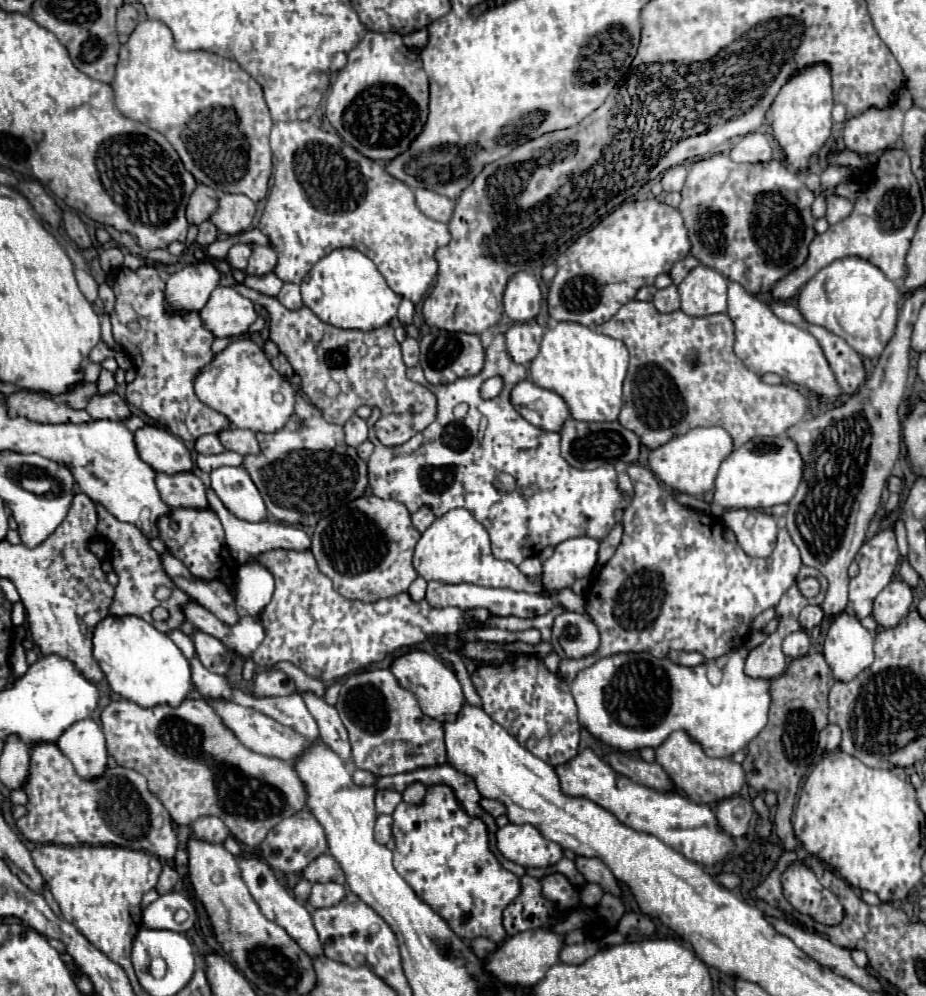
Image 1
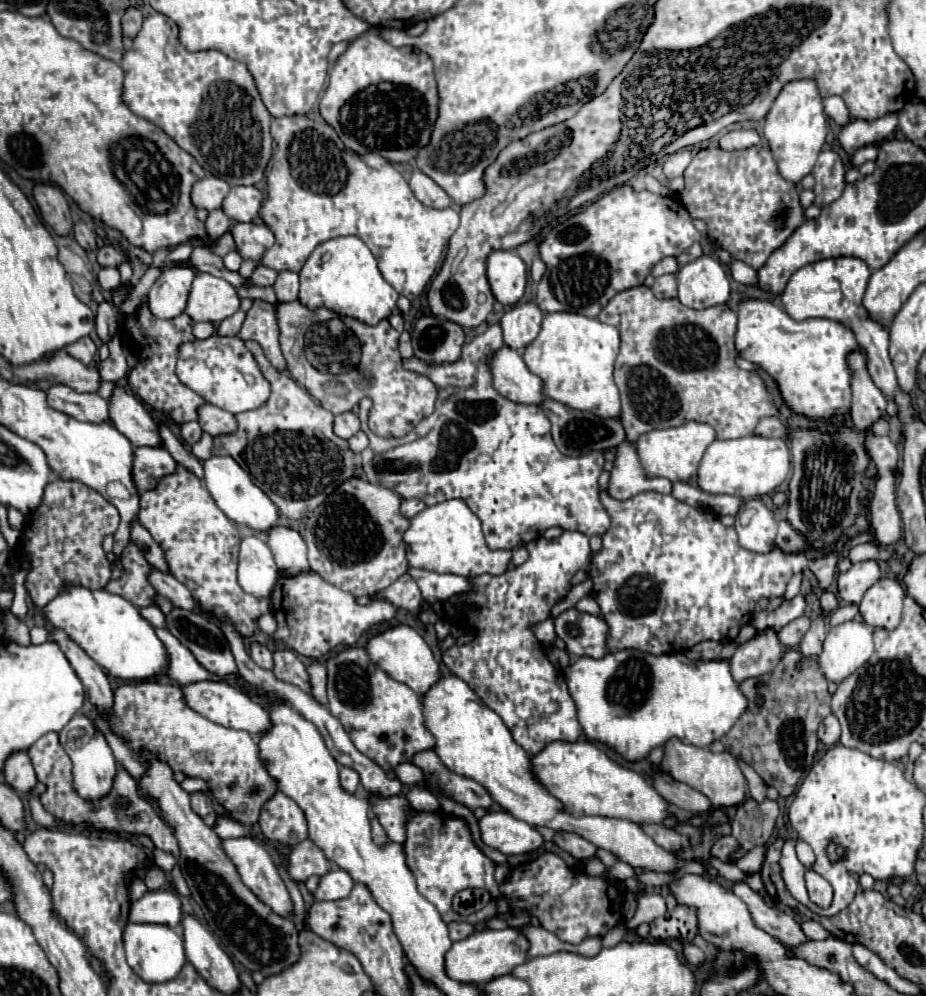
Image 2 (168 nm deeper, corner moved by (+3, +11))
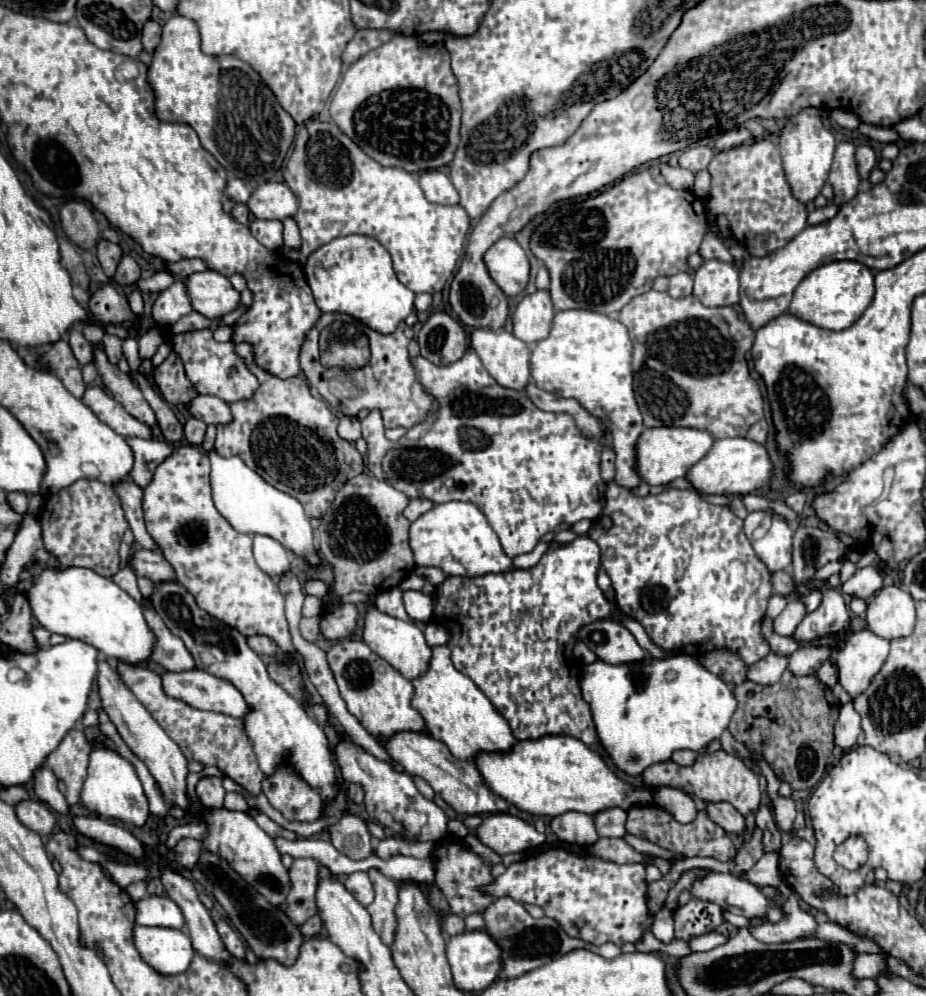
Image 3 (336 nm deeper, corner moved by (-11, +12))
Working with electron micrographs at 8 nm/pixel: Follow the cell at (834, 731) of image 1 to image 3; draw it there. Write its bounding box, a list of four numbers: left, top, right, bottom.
[834,703,860,751]

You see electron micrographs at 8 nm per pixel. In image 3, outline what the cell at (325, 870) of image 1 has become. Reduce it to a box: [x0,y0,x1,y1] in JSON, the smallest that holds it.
[278,859,318,927]

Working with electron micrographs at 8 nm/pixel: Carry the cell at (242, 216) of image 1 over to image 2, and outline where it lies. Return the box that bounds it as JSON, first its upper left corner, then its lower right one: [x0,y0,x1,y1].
[222,186,264,222]

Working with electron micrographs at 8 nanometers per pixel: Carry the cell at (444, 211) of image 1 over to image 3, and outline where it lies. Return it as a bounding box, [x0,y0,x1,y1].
[420,171,458,205]

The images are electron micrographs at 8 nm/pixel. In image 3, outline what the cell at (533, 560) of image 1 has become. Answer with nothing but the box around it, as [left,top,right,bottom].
[512,543,548,569]

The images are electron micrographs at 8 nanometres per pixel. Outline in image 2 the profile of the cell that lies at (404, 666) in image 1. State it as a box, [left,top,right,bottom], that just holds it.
[366,624,442,694]

